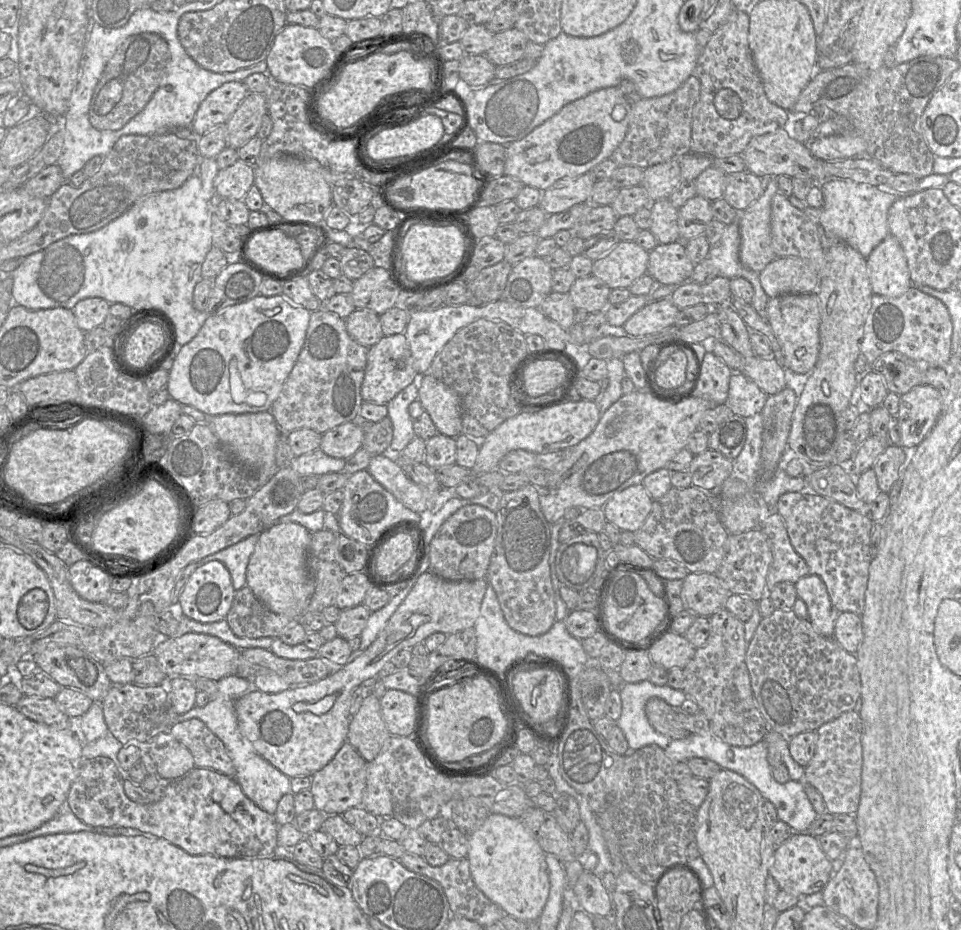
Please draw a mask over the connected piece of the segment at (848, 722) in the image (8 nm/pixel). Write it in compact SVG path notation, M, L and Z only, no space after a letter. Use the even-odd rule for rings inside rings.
M851 710L823 724L816 730L818 741L813 758L804 767L804 781L812 785L823 797L830 814L855 814L861 796L863 721L857 710Z

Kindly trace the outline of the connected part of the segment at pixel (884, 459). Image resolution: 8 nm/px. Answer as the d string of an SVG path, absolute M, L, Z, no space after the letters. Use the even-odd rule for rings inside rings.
M888 445L872 465L881 492L889 492L900 476L908 451L900 445Z

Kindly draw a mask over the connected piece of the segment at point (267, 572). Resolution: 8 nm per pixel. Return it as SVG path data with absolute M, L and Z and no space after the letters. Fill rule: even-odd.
M297 523L272 525L261 532L246 569L246 586L272 612L299 617L309 605L315 580L309 567L311 532Z

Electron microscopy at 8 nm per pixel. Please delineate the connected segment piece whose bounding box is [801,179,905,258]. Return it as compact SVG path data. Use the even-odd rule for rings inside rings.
M833 179L817 182L823 194L824 203L821 207L801 208L812 221L822 227L827 237L832 237L856 249L864 258L889 234L888 210L902 195L888 193L867 183L858 183L848 179Z

